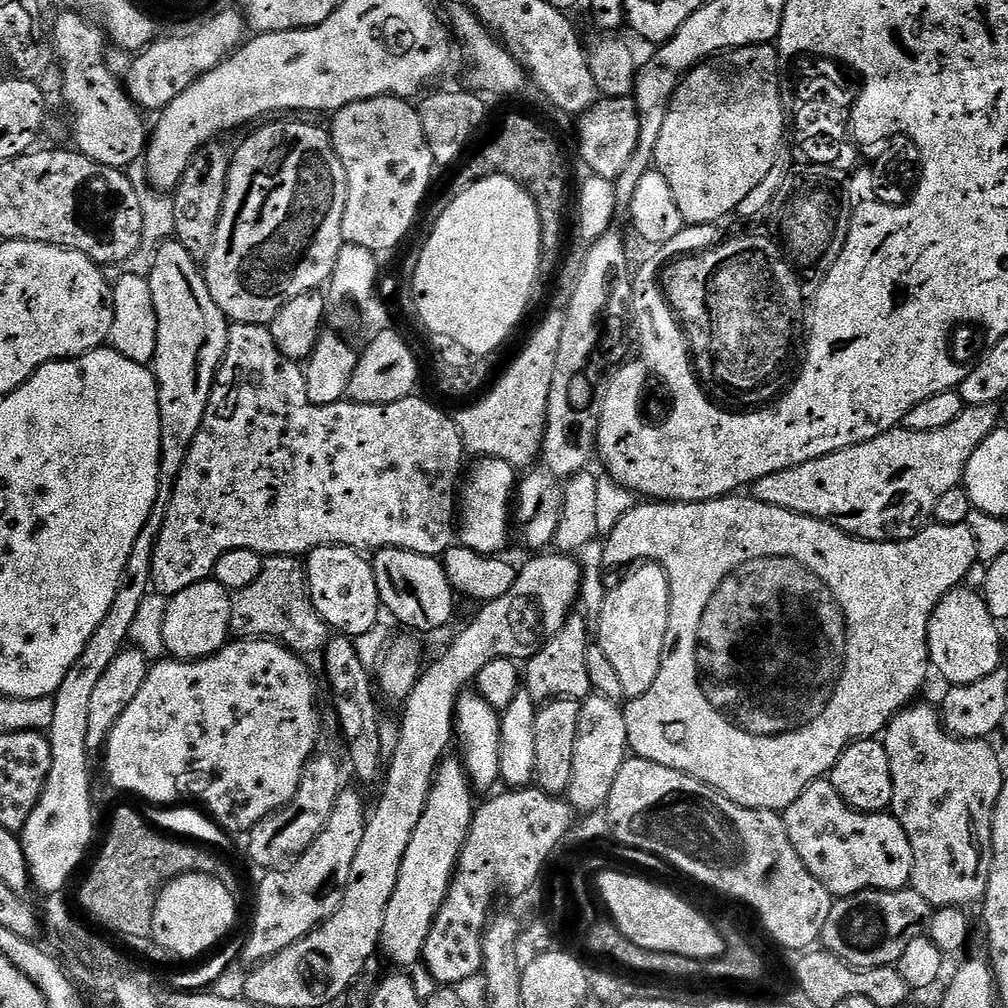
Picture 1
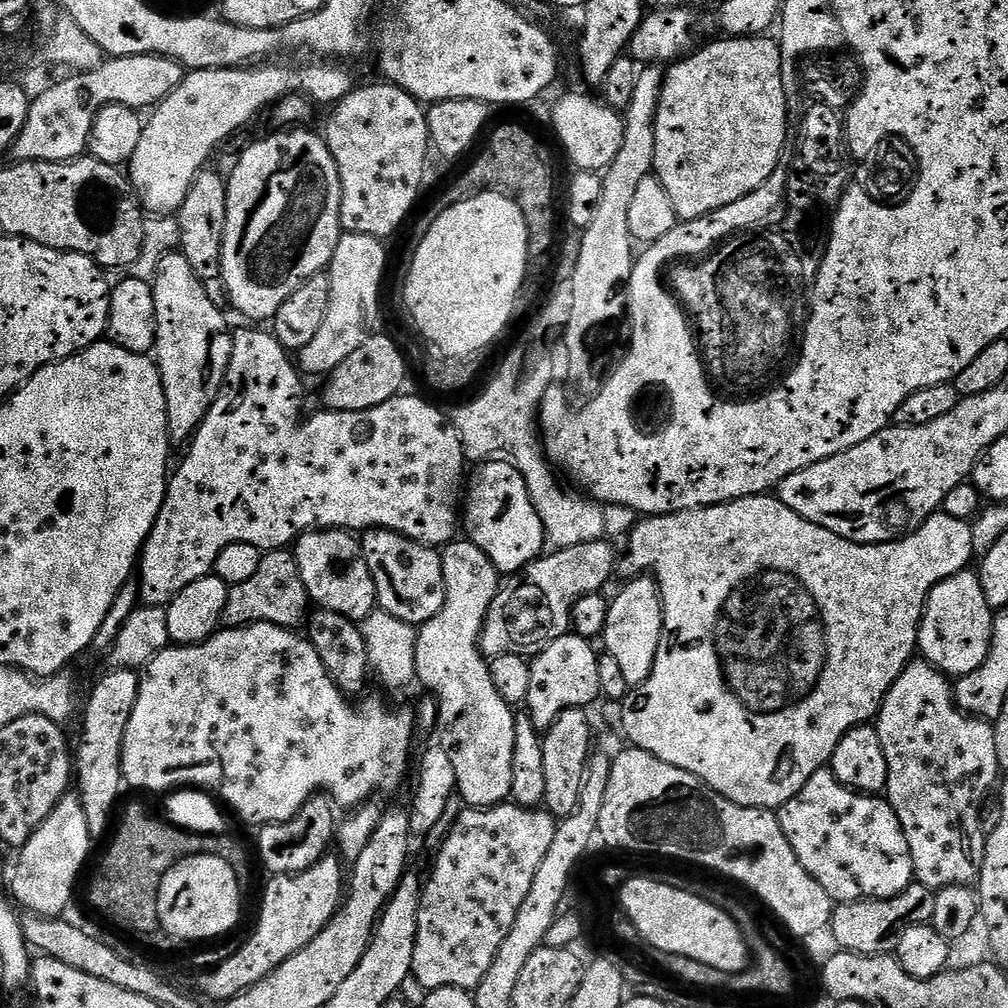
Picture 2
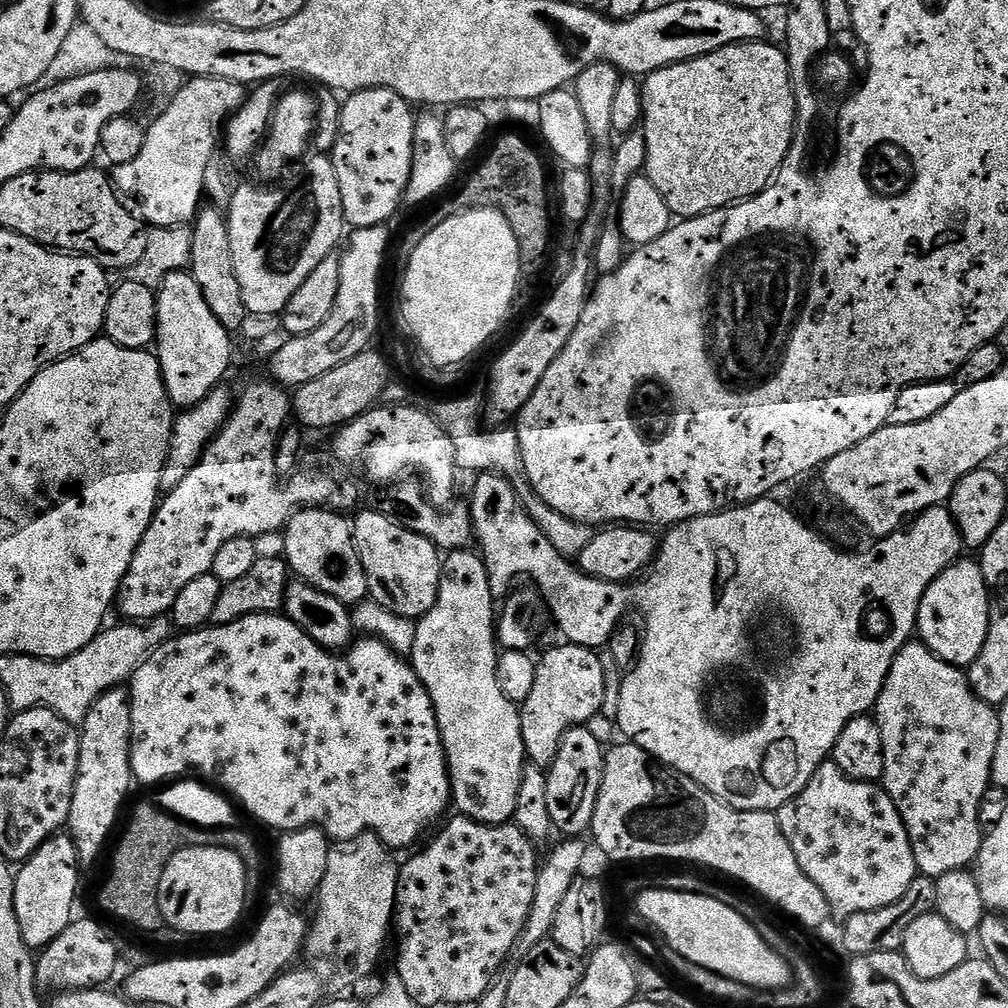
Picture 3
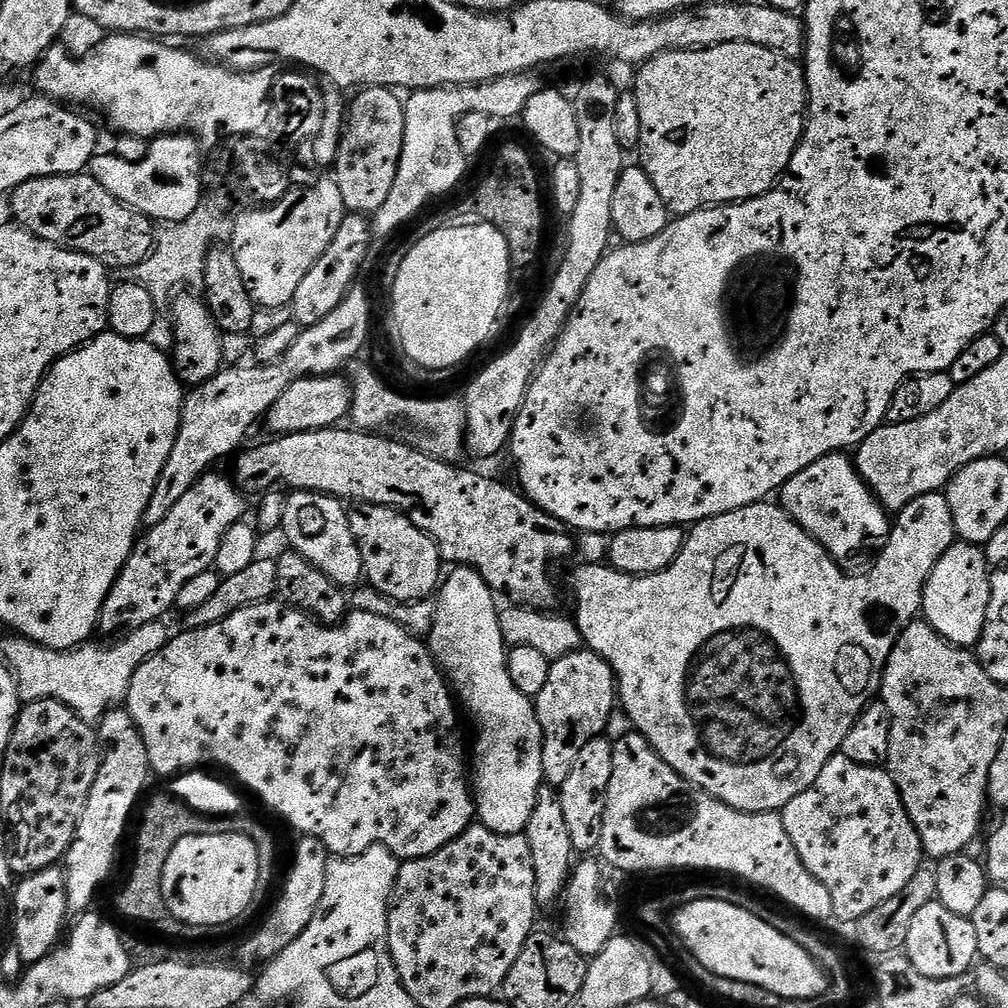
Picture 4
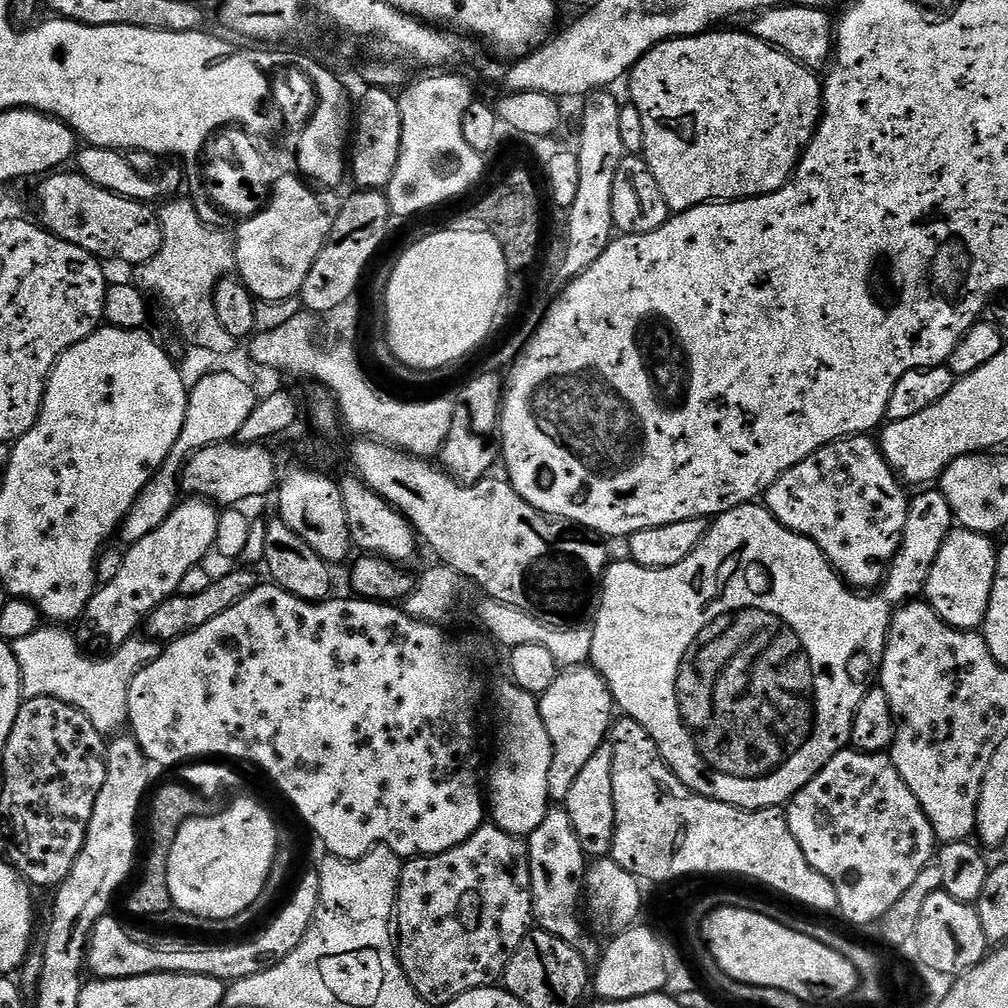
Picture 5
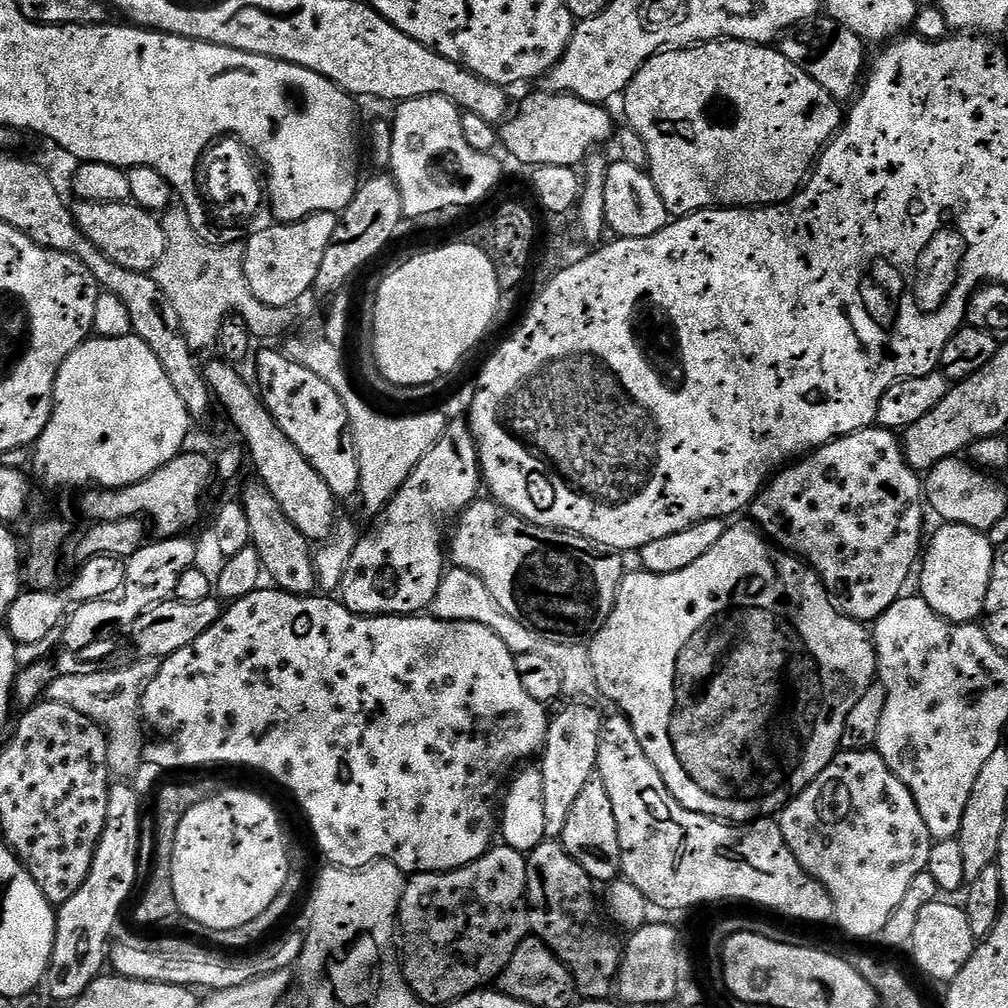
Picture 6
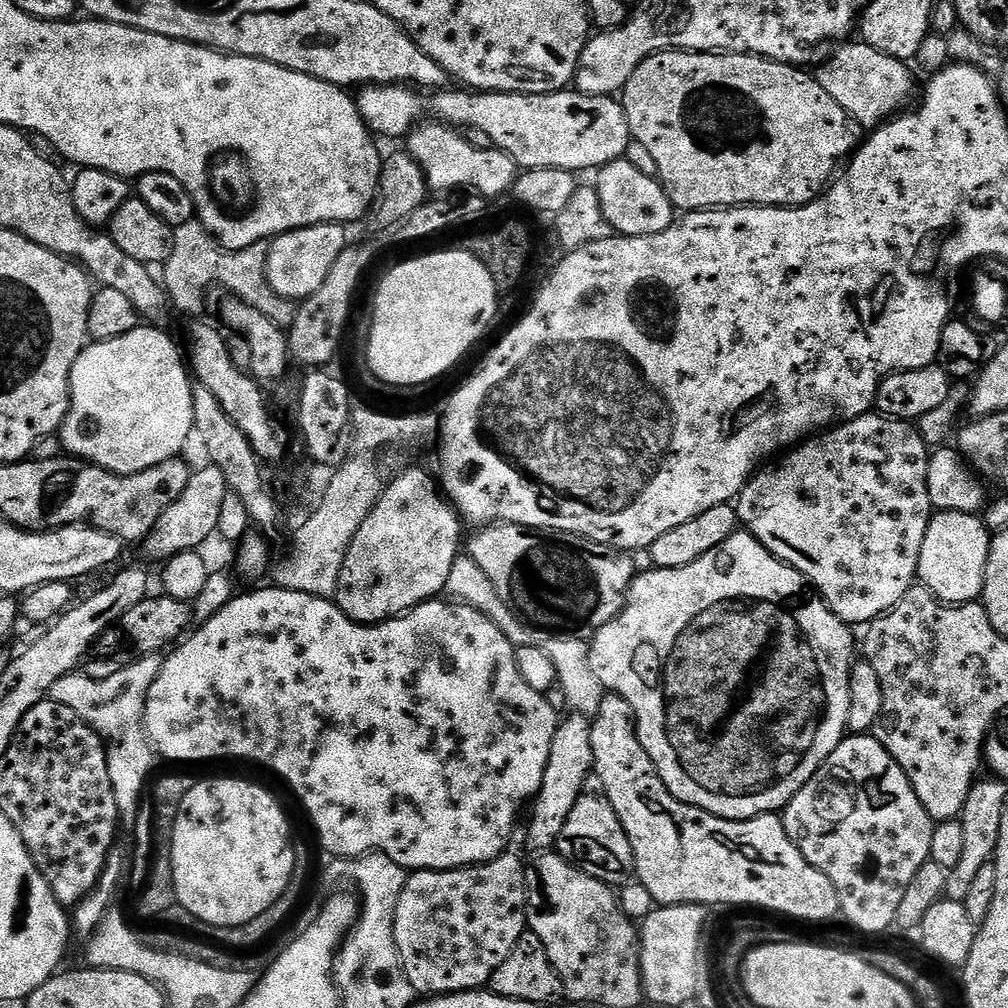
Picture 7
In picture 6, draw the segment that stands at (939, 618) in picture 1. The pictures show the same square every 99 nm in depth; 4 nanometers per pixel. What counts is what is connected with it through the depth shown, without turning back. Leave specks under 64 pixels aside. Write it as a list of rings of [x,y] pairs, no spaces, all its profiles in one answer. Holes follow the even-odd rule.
[[[947,522],[941,523],[939,526],[941,528],[933,536],[931,533],[926,544],[926,551],[922,556],[922,563],[918,568],[919,595],[923,596],[939,616],[945,616],[947,620],[952,620],[956,624],[970,624],[979,621],[984,610],[986,594],[990,590],[990,578],[992,577],[992,567],[996,561],[997,549],[994,544],[992,548],[991,542],[987,540],[989,537],[977,528]]]

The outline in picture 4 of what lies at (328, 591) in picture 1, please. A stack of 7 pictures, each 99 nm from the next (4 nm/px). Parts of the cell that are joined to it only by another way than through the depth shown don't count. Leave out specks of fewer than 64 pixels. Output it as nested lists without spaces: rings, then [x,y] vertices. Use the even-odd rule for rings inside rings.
[[[293,491],[285,502],[285,516],[282,535],[289,540],[291,551],[302,554],[333,584],[348,590],[361,583],[364,576],[362,554],[350,530],[348,508],[334,496],[321,492]]]

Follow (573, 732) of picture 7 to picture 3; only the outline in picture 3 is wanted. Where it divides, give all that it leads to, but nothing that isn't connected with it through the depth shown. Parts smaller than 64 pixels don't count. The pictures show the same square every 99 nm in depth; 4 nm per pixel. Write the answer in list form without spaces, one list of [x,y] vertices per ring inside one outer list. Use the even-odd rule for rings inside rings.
[[[560,642],[544,657],[539,657],[530,698],[519,705],[522,718],[522,736],[528,751],[528,760],[537,768],[549,769],[560,753],[564,735],[572,728],[587,725],[604,708],[608,680],[604,677],[601,653],[577,644]]]

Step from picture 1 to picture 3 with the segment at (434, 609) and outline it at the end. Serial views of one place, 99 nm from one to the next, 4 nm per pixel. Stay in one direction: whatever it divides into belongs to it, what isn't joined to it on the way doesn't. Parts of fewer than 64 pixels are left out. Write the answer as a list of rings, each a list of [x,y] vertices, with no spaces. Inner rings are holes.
[[[360,512],[354,516],[354,542],[366,570],[368,595],[386,610],[402,614],[408,620],[419,620],[434,606],[440,585],[441,549],[432,540],[410,530],[384,512]]]

